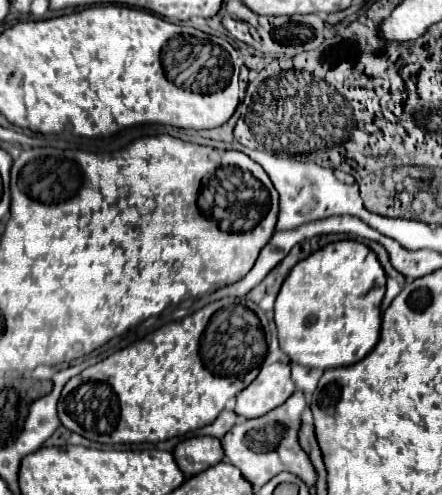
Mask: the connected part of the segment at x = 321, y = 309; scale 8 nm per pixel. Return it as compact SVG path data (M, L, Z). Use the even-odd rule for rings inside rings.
M358 241L330 243L296 263L274 303L280 349L292 363L332 369L364 359L380 335L380 303L386 275L372 249Z

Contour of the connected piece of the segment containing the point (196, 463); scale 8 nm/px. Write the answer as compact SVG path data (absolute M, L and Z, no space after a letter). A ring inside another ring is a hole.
M190 437L176 445L174 457L180 471L186 477L192 477L220 463L224 459L224 451L220 447L220 439L216 437Z

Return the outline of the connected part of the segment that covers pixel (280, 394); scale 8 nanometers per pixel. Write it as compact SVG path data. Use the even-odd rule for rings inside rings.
M272 363L260 369L256 381L236 395L234 413L246 419L262 417L264 413L282 405L292 393L294 383L290 379L288 363Z

